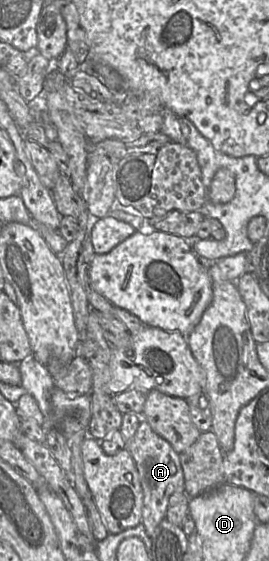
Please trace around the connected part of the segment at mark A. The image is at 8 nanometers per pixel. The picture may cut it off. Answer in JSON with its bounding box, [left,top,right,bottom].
[125,419,185,537]

